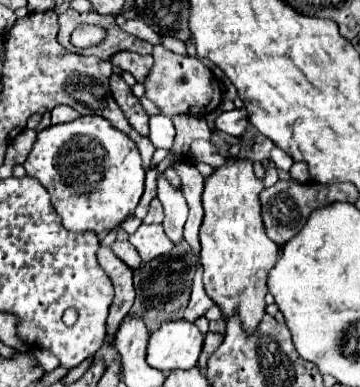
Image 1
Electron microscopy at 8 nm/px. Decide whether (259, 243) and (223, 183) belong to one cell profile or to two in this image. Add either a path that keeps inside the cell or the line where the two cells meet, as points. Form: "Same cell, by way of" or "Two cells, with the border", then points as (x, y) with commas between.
Same cell, by way of (251, 221)

